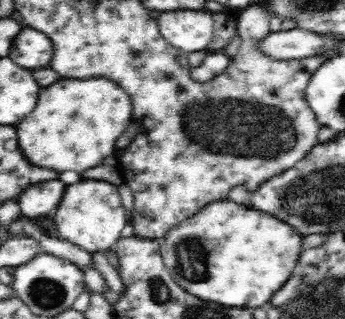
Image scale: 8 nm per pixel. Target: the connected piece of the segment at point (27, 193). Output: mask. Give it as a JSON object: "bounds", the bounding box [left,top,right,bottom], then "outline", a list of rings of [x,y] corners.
{"bounds":[16,180,67,219],"outline":[[[61,180],[39,182],[39,186],[31,185],[18,194],[16,202],[21,207],[21,216],[33,219],[47,215],[57,209],[67,184]]]}

